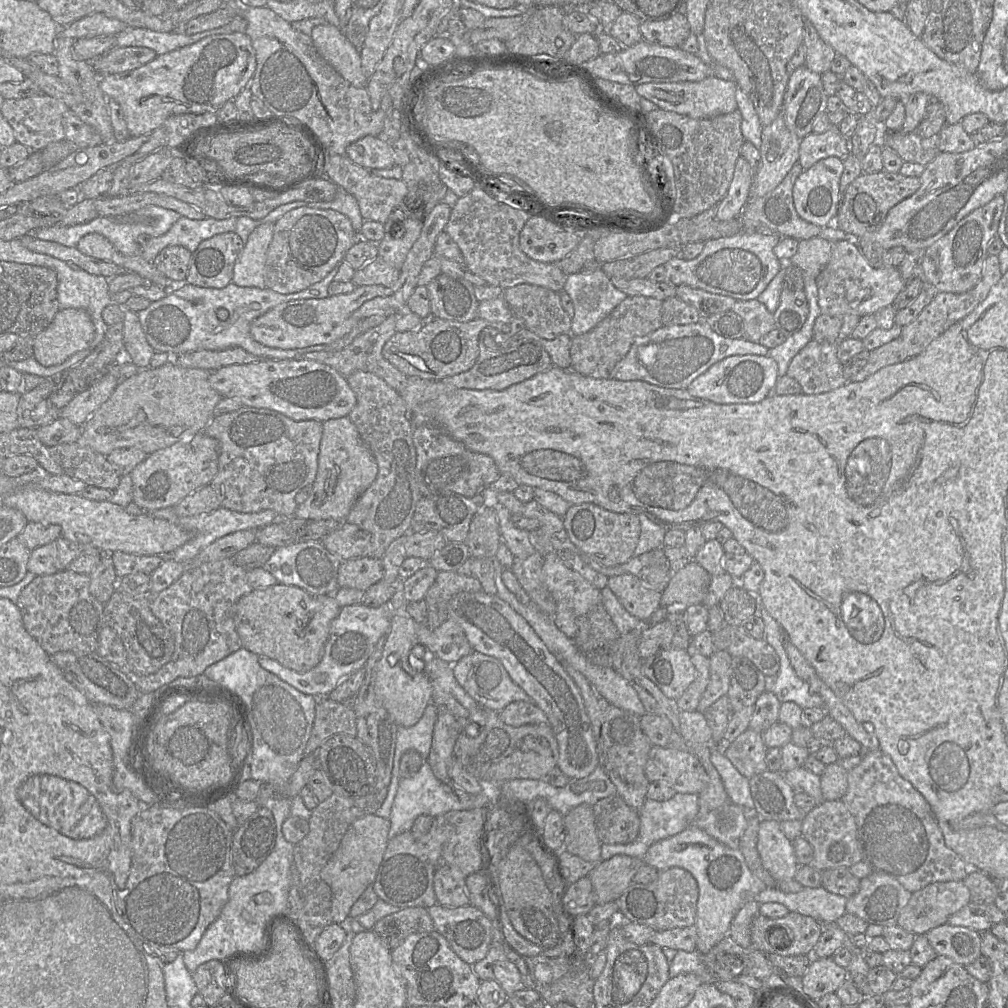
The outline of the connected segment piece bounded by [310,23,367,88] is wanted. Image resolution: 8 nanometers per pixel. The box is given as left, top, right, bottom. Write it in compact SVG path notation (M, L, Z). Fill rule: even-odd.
M330 23L317 25L310 37L319 55L346 81L357 88L366 87L360 52L339 28Z

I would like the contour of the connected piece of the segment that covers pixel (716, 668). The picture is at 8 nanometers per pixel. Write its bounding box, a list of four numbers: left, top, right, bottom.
[697,650,732,713]

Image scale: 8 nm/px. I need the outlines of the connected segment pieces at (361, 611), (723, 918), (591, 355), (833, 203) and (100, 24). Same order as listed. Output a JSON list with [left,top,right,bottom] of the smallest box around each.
[[258,602,392,698],[643,825,767,955],[571,296,662,378],[793,156,843,228],[61,13,128,39]]

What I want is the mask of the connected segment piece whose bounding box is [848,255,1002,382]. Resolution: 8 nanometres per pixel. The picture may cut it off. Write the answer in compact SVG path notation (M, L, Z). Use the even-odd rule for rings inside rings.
M988 255L984 262L982 276L972 289L964 293L937 292L933 300L921 311L918 317L902 328L902 333L898 338L870 351L865 366L848 381L863 381L883 367L897 364L919 355L950 326L971 313L987 297L990 289L999 281L1001 276L998 256Z

